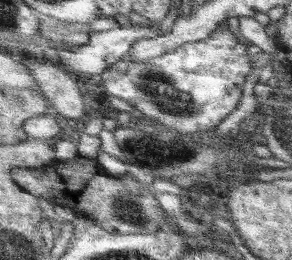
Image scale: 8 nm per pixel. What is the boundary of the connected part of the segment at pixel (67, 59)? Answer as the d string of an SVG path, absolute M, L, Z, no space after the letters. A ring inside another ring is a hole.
M151 22L156 27L156 30L151 28L144 28L133 24L132 26L119 26L113 30L106 30L103 32L93 32L89 43L82 46L57 46L56 53L62 60L62 63L72 67L76 72L82 71L83 73L93 74L94 77L98 77L99 74L105 73L105 69L113 67L116 63L119 63L128 53L132 50L132 47L143 38L155 39L161 36L160 23Z

